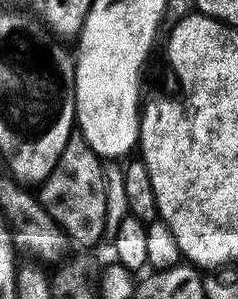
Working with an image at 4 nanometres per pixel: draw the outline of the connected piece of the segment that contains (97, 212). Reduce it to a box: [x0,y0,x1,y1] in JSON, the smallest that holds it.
[35,135,109,245]

